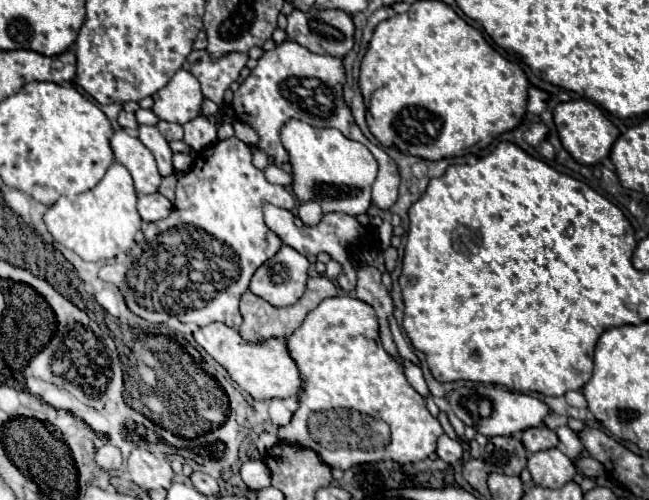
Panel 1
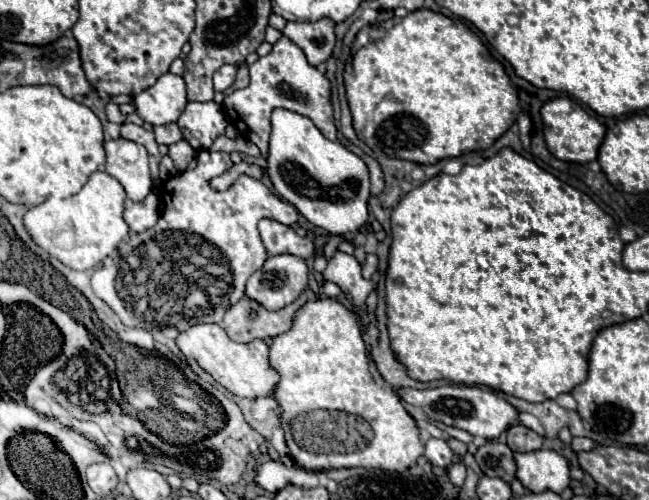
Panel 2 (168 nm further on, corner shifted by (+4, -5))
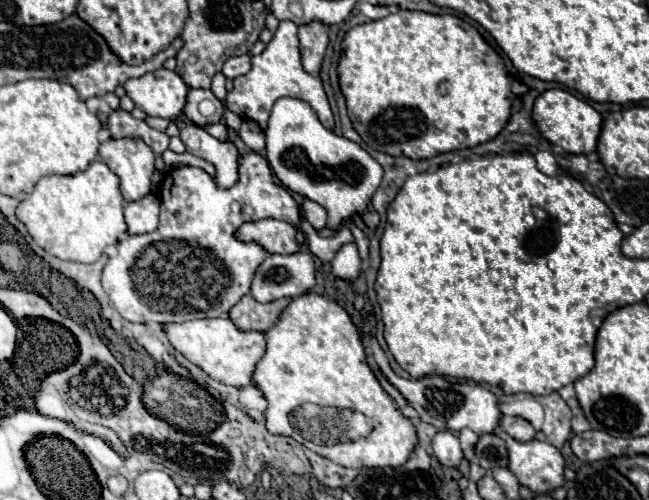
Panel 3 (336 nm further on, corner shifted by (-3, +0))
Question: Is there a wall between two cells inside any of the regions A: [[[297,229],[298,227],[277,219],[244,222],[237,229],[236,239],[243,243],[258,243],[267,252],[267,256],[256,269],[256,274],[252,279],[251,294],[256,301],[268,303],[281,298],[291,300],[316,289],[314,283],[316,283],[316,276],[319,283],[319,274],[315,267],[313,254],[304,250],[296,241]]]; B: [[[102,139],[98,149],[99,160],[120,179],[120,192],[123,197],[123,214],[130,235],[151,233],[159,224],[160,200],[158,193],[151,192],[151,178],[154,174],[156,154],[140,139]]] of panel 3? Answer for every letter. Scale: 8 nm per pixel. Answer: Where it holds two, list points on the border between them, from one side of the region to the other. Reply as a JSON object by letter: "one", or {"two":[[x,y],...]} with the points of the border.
{"A":{"two":[[302,249],[289,254],[267,254]]},"B":{"two":[[151,192],[137,200],[124,203]]}}

